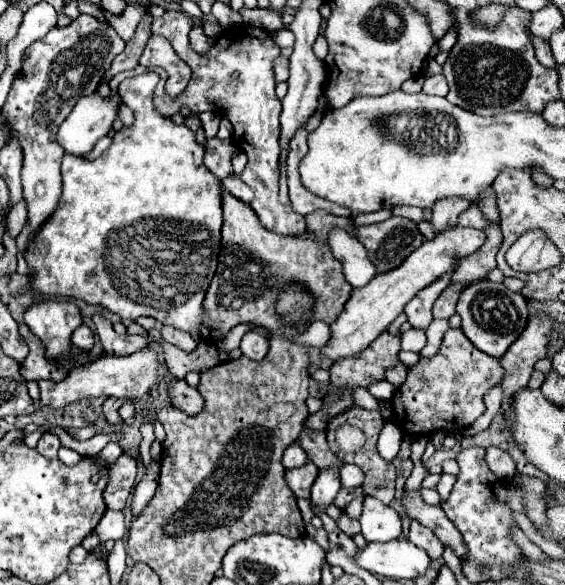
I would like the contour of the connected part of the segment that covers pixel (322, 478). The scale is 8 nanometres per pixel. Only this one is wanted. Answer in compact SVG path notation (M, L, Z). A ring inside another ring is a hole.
M321 470L313 488L311 488L311 502L321 508L321 512L325 512L337 498L341 490L341 482L339 482L339 472L335 470Z

